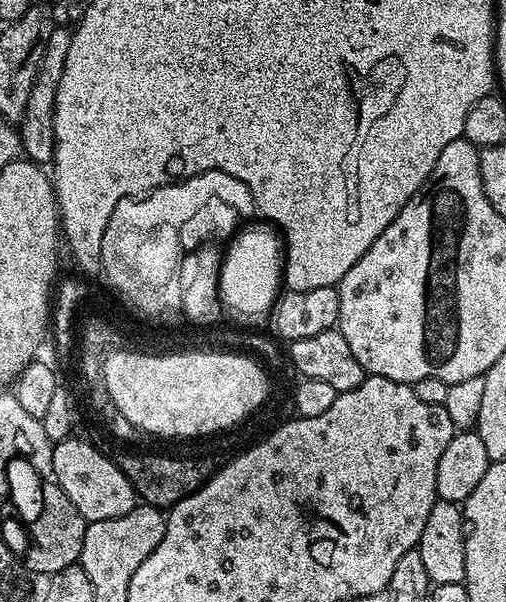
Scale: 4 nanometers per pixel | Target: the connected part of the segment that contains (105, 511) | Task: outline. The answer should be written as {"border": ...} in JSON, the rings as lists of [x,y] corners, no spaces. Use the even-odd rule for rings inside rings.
{"border":[[[86,439],[57,440],[52,453],[54,454],[52,476],[56,484],[62,486],[62,490],[66,490],[66,498],[70,498],[74,506],[78,506],[78,514],[82,514],[85,520],[91,522],[118,518],[136,507],[138,497],[130,486],[126,474],[122,474],[122,470],[111,455],[105,454],[96,445]]]}

